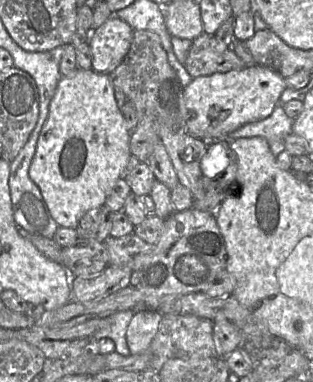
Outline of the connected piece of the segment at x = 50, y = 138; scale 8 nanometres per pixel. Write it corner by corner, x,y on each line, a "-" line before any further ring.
78,68
73,74
61,78
29,168
30,179
39,187
52,217
60,227
77,229
85,214
105,204
111,188
124,177
125,167
132,155
129,139
130,132
118,107
115,87
109,75

